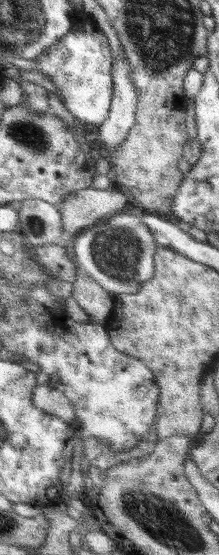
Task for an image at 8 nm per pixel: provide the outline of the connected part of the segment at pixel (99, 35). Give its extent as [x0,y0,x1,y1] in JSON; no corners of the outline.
[34,18,113,131]

